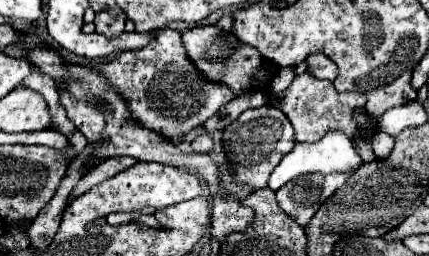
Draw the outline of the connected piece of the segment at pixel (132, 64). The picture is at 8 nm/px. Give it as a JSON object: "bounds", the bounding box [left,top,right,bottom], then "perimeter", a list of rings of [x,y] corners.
{"bounds":[92,29,236,139],"perimeter":[[[164,29],[142,49],[122,53],[114,61],[100,63],[92,69],[102,73],[112,89],[122,95],[132,117],[142,127],[152,129],[166,139],[182,137],[190,129],[196,129],[224,103],[236,97],[228,87],[204,81],[204,77],[196,71],[194,63],[184,53],[180,33],[174,29]]]}

